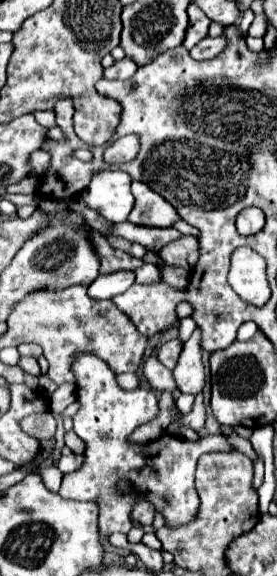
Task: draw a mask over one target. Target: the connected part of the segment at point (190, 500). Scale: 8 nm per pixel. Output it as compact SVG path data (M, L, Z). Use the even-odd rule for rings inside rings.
M76 353L72 373L76 373L80 401L80 411L74 415L74 431L86 443L86 451L82 467L64 475L58 493L68 499L98 503L98 531L104 537L116 531L128 533L132 529L130 515L140 499L148 501L156 513L162 513L170 529L188 525L196 519L200 507L194 482L198 457L204 453L234 451L234 445L230 445L224 435L206 435L198 443L192 443L170 433L148 443L130 443L128 437L132 431L150 423L160 413L156 393L150 389L120 389L110 365L92 353ZM120 481L130 483L128 491L118 487Z

